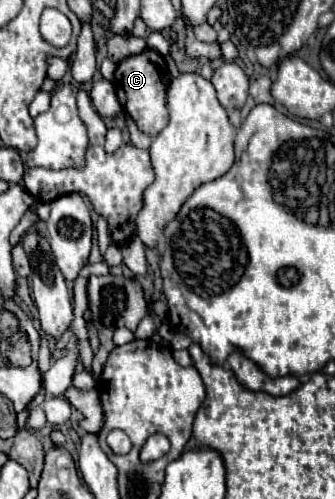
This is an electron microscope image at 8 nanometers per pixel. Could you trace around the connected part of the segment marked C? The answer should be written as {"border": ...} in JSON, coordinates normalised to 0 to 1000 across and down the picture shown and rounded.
{"border":[[[436,96],[430,104],[382,112],[364,124],[352,124],[334,168],[346,176],[346,188],[352,188],[364,216],[406,244],[406,253],[424,269],[466,273],[484,257],[496,257],[496,244],[501,244],[496,180],[507,168],[507,148],[496,136],[496,120],[466,100]]]}

